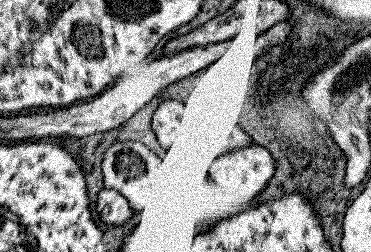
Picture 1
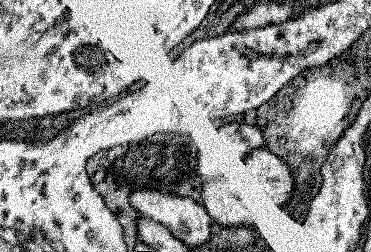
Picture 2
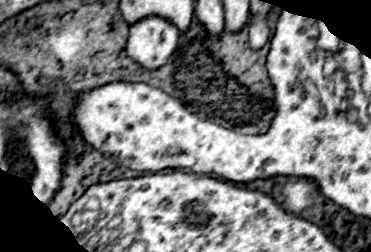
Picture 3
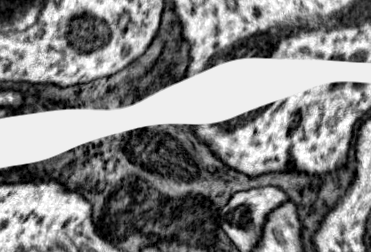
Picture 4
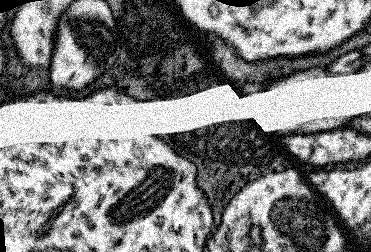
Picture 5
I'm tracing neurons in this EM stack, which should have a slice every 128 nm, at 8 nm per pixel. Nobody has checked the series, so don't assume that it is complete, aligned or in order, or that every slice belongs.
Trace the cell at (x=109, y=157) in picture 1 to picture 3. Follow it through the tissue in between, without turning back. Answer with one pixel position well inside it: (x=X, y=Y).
(x=208, y=8)

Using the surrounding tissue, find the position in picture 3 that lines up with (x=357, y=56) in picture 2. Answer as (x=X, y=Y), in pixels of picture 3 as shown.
(x=8, y=63)

